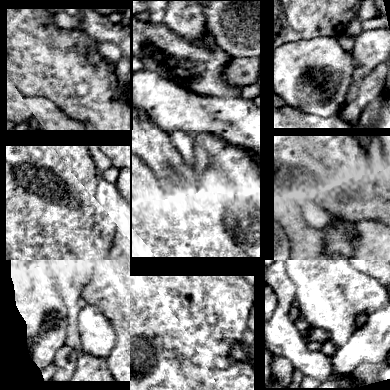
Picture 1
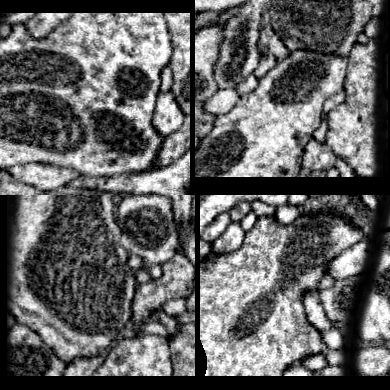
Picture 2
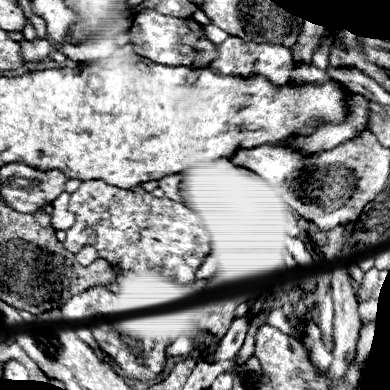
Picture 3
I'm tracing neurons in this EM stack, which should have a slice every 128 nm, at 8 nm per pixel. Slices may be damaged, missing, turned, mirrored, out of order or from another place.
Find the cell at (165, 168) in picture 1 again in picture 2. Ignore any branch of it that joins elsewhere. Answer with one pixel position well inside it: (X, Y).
(237, 322)

